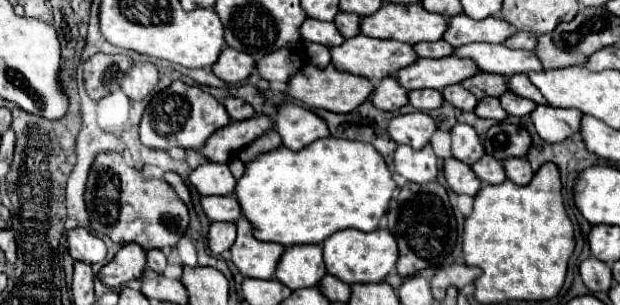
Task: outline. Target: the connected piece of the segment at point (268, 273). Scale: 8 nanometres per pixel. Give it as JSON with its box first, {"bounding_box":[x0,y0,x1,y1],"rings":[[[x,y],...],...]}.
{"bounding_box":[230,217,284,279],"rings":[[[242,217],[236,223],[236,227],[238,227],[238,237],[230,247],[232,263],[238,267],[238,271],[244,277],[270,279],[284,253],[284,247],[280,247],[280,243],[256,241],[252,225],[248,225],[246,217]]]}

